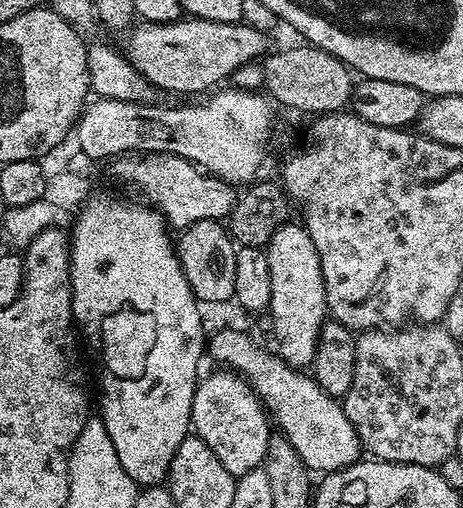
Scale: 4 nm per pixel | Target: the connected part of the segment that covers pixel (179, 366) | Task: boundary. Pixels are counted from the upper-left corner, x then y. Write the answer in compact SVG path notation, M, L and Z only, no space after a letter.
M95 197L86 202L78 210L79 222L70 226L71 238L71 294L73 295L73 315L75 324L87 336L91 349L99 353L99 369L103 372L103 413L101 419L105 423L105 431L109 431L109 439L113 439L113 447L117 451L117 459L121 459L121 467L125 467L125 475L135 481L136 486L150 487L163 485L168 480L173 455L177 455L177 447L192 432L191 408L195 386L200 380L199 360L205 357L205 333L203 337L203 317L199 314L200 302L195 300L195 292L185 279L185 271L181 271L181 263L176 242L169 232L168 226L155 209L140 200L121 201L117 197Z

